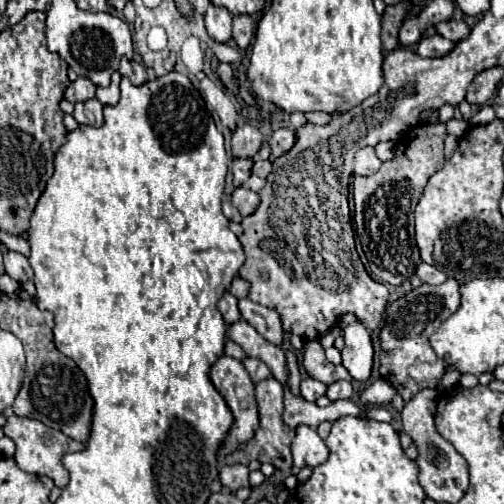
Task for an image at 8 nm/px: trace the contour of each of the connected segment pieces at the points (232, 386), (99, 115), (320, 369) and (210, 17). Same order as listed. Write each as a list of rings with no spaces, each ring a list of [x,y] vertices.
[[[227,355],[219,357],[219,359],[213,363],[213,367],[211,367],[211,371],[209,371],[209,379],[211,379],[211,383],[215,385],[215,389],[223,395],[227,407],[229,407],[231,413],[233,413],[233,425],[231,425],[227,437],[223,439],[221,447],[217,449],[219,459],[223,459],[225,455],[237,451],[241,443],[247,443],[247,441],[253,437],[253,433],[255,433],[255,429],[257,429],[257,425],[259,425],[257,403],[255,403],[255,385],[253,385],[253,381],[249,379],[249,375],[247,375],[243,363],[237,361],[237,359],[233,359],[233,357],[227,357]]]
[[[89,99],[89,101],[83,101],[83,103],[75,103],[73,117],[77,119],[77,123],[99,127],[103,123],[103,105],[97,99]]]
[[[317,339],[305,343],[303,367],[305,367],[309,377],[313,377],[313,379],[317,379],[317,381],[321,381],[325,385],[329,385],[333,381],[339,381],[339,379],[351,381],[351,375],[343,365],[333,365],[333,363],[329,363],[325,359],[325,351],[323,351],[323,347],[321,347],[321,343]]]
[[[209,5],[205,11],[205,27],[207,33],[219,41],[219,43],[227,43],[231,39],[231,27],[233,27],[233,17],[225,7],[215,7]]]

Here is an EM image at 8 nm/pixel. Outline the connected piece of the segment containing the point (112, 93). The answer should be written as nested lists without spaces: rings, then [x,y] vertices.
[[[113,73],[111,83],[109,83],[107,87],[99,87],[99,85],[97,85],[95,97],[97,97],[103,105],[115,105],[115,103],[119,101],[119,81],[121,81],[121,75],[119,75],[119,73]]]

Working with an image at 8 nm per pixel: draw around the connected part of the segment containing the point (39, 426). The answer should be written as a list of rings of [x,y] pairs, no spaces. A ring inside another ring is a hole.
[[[7,413],[7,421],[5,421],[5,425],[3,425],[3,431],[5,431],[7,437],[11,437],[11,439],[15,441],[15,445],[17,445],[15,461],[17,461],[17,465],[19,465],[23,471],[47,475],[47,477],[51,477],[51,479],[55,481],[55,485],[61,487],[61,489],[69,483],[69,473],[67,473],[67,469],[63,467],[61,457],[63,457],[65,453],[85,449],[83,443],[73,441],[73,439],[67,437],[65,433],[47,427],[47,425],[43,425],[43,423],[37,421],[37,419],[17,417],[15,413]]]

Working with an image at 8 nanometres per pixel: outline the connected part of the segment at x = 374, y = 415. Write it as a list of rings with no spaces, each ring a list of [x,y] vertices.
[[[369,407],[369,409],[365,409],[365,413],[361,417],[371,417],[375,421],[391,421],[391,413],[385,407],[381,407],[381,409]]]

